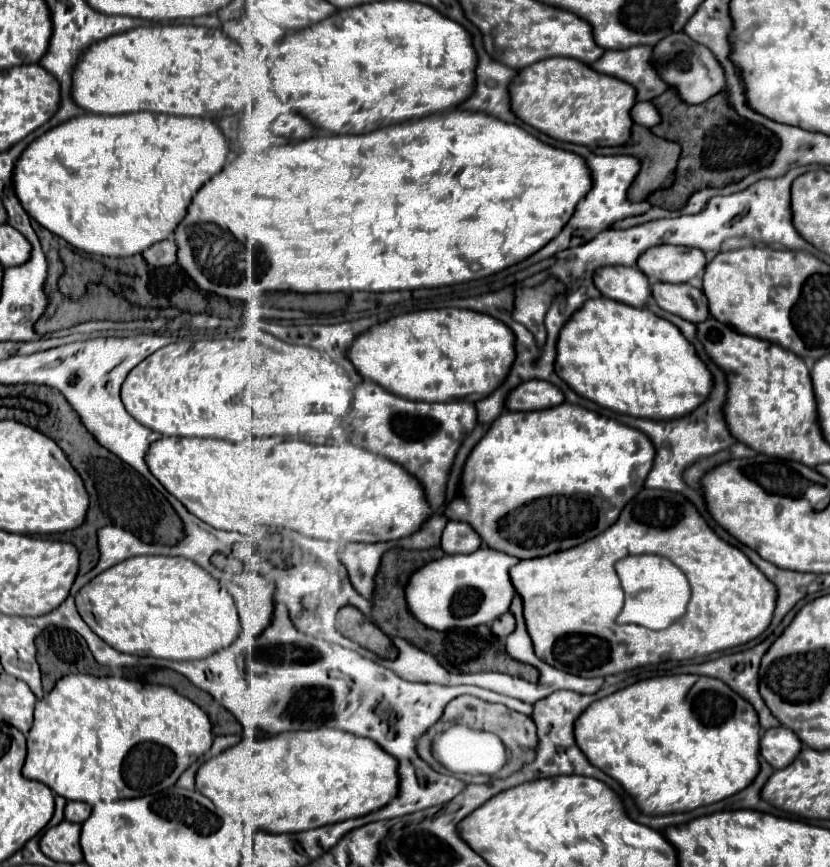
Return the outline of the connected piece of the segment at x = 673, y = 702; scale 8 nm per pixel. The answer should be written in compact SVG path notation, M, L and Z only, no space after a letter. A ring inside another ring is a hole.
M697 674L655 676L595 700L575 720L575 742L603 772L615 778L643 814L687 812L729 798L747 788L759 772L761 726L757 712L727 684Z

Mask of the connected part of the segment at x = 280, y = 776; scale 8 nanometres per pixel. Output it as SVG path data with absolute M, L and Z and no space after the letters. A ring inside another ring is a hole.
M295 730L263 740L241 740L219 756L209 758L195 774L195 788L237 822L253 824L257 830L273 834L303 832L359 818L383 808L393 796L397 796L397 760L383 752L373 740L343 730Z

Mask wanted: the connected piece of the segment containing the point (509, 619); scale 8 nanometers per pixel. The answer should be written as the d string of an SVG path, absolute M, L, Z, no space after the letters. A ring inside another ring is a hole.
M507 612L507 614L503 614L501 618L497 618L489 628L491 628L491 632L493 632L495 636L505 638L505 636L509 636L509 634L513 632L513 628L515 628L515 618L513 618L511 612Z

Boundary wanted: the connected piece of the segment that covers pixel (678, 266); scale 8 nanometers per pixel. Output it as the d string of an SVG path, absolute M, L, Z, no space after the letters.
M673 244L655 246L637 260L637 268L657 282L681 284L699 276L707 266L705 254L699 248L683 248Z

